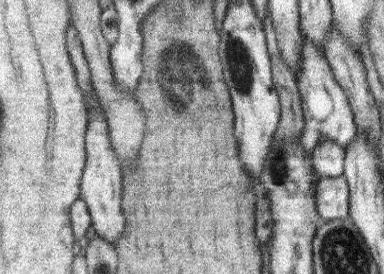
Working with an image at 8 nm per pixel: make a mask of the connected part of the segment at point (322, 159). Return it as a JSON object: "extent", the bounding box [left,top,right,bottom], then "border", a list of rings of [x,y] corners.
{"extent":[314,139,348,177],"border":[[[327,139],[317,148],[314,165],[321,175],[341,177],[346,175],[348,149],[334,139]]]}

